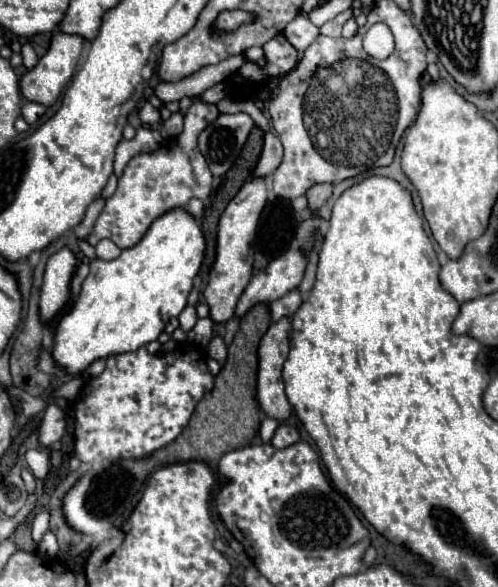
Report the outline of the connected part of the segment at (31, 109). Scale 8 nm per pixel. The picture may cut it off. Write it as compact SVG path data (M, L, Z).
M25 102L25 104L21 106L21 116L23 116L29 124L37 122L37 118L39 118L41 114L45 114L45 106L39 106L39 104L35 104L35 102Z

